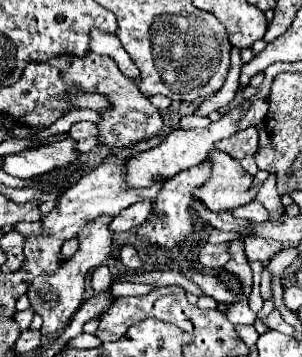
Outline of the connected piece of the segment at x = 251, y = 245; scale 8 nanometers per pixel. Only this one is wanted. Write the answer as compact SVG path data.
M248 235L244 241L244 251L248 261L270 261L278 251L282 249L282 243L276 239L256 239L254 235Z

